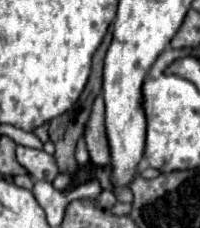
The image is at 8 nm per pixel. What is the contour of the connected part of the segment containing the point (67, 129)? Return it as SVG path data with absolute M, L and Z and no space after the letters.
M112 25L108 29L102 45L94 53L92 73L88 77L88 83L86 83L80 99L76 101L76 105L70 111L66 111L64 115L50 121L50 141L56 145L54 157L56 157L60 173L76 173L78 171L78 163L74 159L74 149L76 149L78 139L82 137L86 119L90 115L92 101L102 91L102 67L104 67L104 55L108 51L110 39L112 39Z

